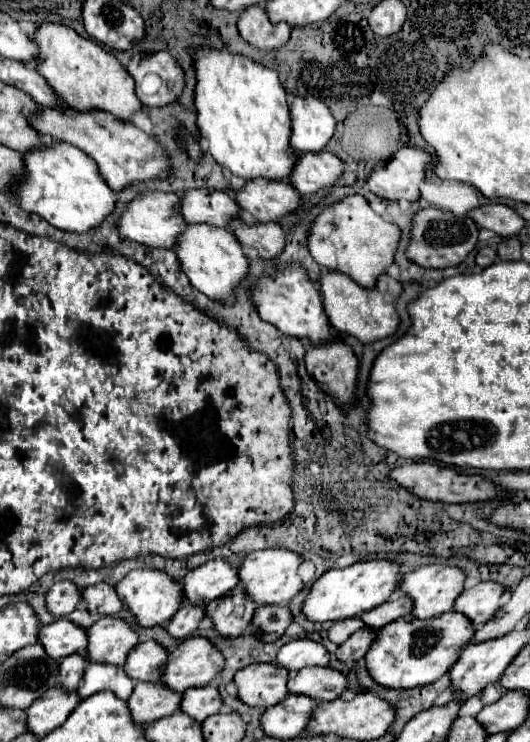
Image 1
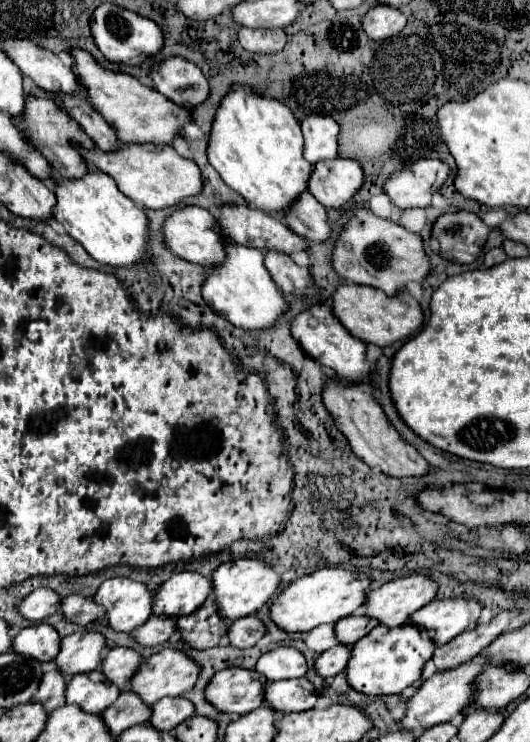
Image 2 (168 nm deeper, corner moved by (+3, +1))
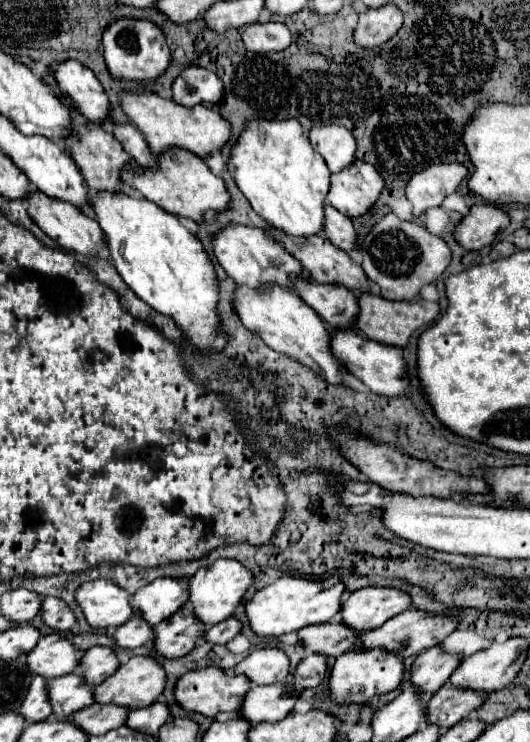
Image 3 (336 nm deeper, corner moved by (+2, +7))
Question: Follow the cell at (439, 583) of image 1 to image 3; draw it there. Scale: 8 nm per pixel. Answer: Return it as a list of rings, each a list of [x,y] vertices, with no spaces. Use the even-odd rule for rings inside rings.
[[[363,587],[353,591],[341,607],[345,625],[357,631],[381,627],[391,617],[409,609],[411,595],[395,587]]]

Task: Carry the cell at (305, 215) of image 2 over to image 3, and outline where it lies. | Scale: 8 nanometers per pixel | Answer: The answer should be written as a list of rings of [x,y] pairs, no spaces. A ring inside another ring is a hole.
[[[327,203],[325,207],[325,221],[323,221],[321,235],[325,235],[335,247],[343,251],[351,251],[355,245],[355,229],[351,219],[339,213],[331,203]]]

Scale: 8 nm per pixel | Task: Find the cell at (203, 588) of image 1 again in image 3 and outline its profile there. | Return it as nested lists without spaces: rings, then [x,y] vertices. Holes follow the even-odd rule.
[[[165,577],[165,579],[155,579],[153,583],[145,585],[141,593],[135,593],[131,599],[133,611],[139,613],[149,625],[161,623],[163,619],[169,619],[175,609],[183,607],[183,599],[187,599],[187,579],[185,577]]]

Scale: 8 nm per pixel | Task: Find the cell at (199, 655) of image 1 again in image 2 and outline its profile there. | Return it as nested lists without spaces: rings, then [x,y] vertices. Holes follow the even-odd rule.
[[[162,649],[160,653],[154,653],[150,657],[142,659],[138,671],[134,673],[130,683],[122,691],[136,693],[146,705],[152,705],[154,701],[158,701],[162,697],[180,697],[182,693],[186,693],[194,687],[196,679],[198,679],[198,665],[194,665],[190,661],[190,657],[186,657],[182,651]]]

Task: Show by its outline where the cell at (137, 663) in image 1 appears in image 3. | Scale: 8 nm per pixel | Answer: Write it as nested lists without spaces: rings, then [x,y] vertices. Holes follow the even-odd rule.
[[[91,647],[79,661],[81,677],[89,687],[103,683],[103,679],[107,679],[107,675],[111,675],[117,665],[119,657],[111,647]]]

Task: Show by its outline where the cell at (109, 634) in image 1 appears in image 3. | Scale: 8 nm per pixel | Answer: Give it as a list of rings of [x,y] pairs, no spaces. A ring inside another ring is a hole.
[[[53,633],[43,637],[27,655],[27,665],[33,673],[47,679],[69,675],[79,667],[79,649],[63,635]]]

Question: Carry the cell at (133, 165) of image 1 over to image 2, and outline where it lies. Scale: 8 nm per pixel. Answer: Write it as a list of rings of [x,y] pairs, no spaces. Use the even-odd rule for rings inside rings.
[[[122,145],[118,153],[104,153],[100,149],[92,149],[84,153],[90,167],[100,169],[110,175],[118,189],[140,203],[146,209],[168,209],[180,205],[184,199],[202,193],[202,173],[194,161],[180,157],[172,145]]]

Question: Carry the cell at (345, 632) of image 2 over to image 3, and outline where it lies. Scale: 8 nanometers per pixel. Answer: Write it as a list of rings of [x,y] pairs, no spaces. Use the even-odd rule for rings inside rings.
[[[337,621],[303,627],[299,631],[301,643],[307,649],[315,653],[323,653],[327,657],[339,657],[341,653],[349,651],[355,645],[357,635],[359,631],[351,631],[351,627],[343,627],[343,623]]]

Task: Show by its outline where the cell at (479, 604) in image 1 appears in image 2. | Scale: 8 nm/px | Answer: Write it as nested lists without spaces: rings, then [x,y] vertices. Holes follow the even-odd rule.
[[[442,599],[418,609],[414,617],[410,617],[410,623],[424,627],[434,645],[440,647],[472,627],[480,617],[480,611],[482,605],[478,605],[478,601]]]

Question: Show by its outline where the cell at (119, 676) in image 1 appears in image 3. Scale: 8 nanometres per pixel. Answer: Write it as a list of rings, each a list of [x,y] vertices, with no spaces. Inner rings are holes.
[[[71,673],[47,681],[49,701],[53,707],[53,715],[57,719],[67,719],[75,711],[87,707],[89,703],[95,703],[95,699],[91,699],[93,687],[87,687],[87,683],[81,683],[81,679],[81,675]]]

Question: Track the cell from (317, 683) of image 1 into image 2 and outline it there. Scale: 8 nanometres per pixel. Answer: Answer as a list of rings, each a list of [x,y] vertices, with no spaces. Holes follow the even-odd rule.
[[[302,677],[298,681],[266,683],[266,689],[264,689],[264,701],[280,715],[306,711],[314,707],[316,699],[318,695],[314,693],[314,687]]]

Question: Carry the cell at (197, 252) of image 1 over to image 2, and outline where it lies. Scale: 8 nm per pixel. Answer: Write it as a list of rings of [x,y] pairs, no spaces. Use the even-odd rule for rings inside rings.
[[[228,243],[226,253],[226,261],[210,271],[202,287],[204,301],[216,313],[244,331],[262,331],[274,327],[278,319],[288,311],[288,303],[264,267],[264,253],[260,249],[254,251],[232,243]]]

